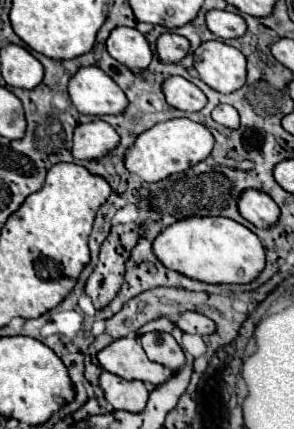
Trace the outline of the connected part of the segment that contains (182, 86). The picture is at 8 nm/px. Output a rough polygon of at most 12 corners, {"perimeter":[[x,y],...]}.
{"perimeter":[[169,77],[163,93],[187,113],[207,105],[203,91],[183,77]]}

